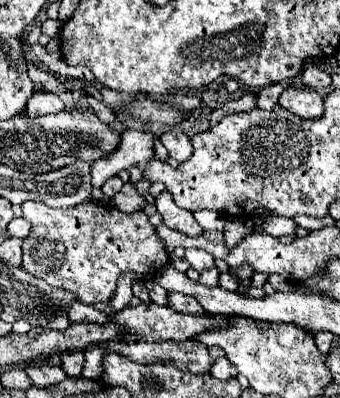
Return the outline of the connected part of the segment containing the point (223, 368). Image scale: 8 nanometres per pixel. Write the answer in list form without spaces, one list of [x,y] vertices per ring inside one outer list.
[[[226,357],[216,359],[214,365],[212,365],[212,369],[210,369],[210,373],[212,373],[212,377],[216,377],[216,379],[232,379],[232,377],[238,375],[236,367],[234,367]]]

